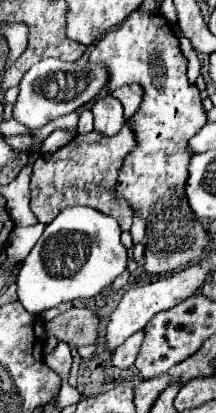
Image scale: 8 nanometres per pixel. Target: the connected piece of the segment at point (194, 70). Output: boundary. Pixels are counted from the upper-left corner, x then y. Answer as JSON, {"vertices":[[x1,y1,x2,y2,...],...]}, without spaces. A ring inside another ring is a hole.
{"vertices":[[175,24,173,29,177,31,177,38,179,39,181,50,188,60,187,78,191,84,194,84,200,75,200,61,196,52,192,49,189,40,183,35,179,25]]}

